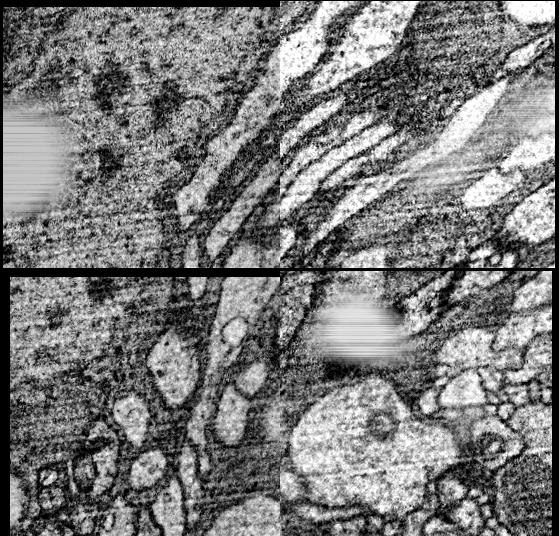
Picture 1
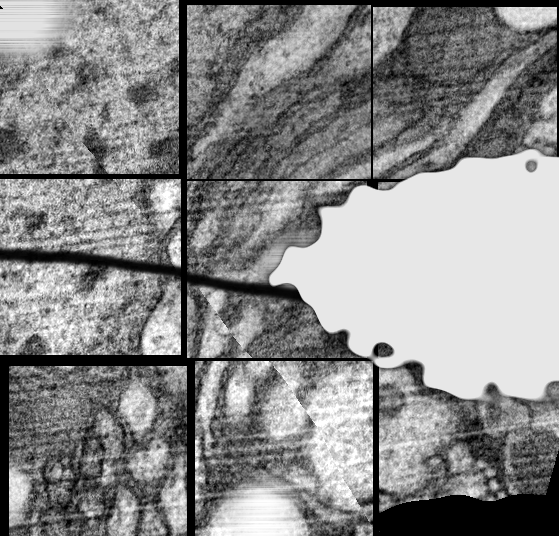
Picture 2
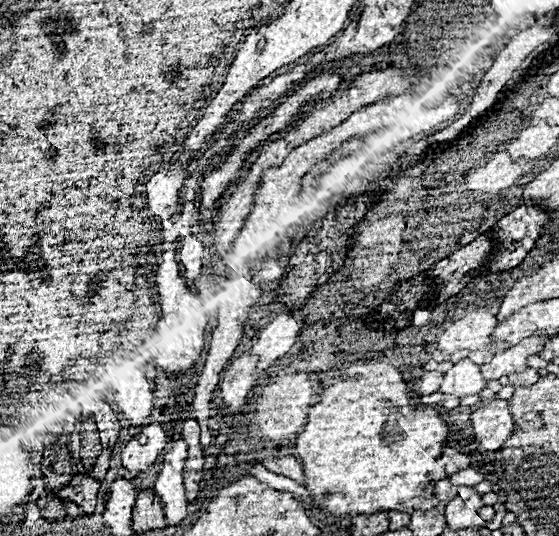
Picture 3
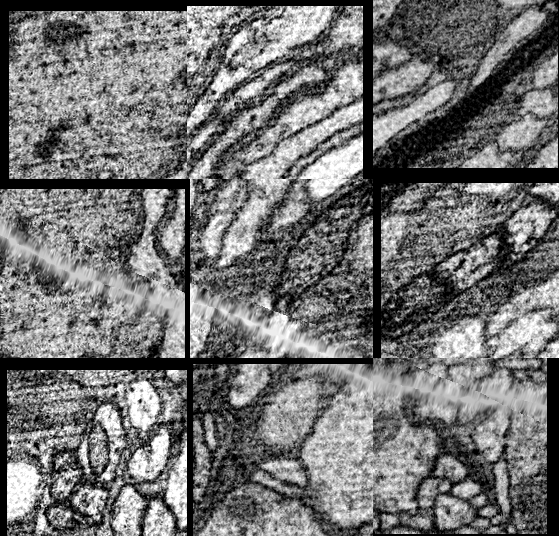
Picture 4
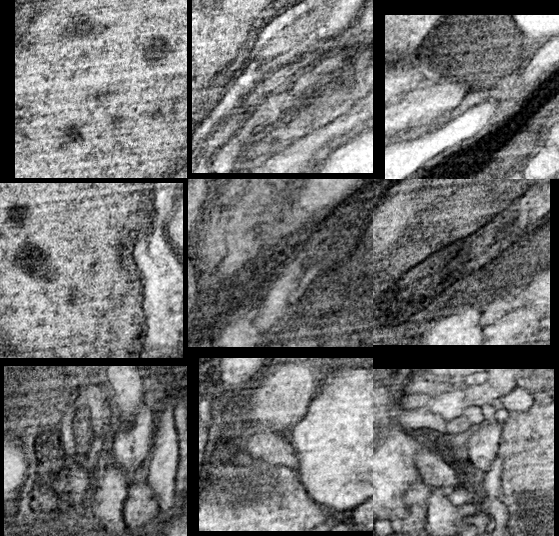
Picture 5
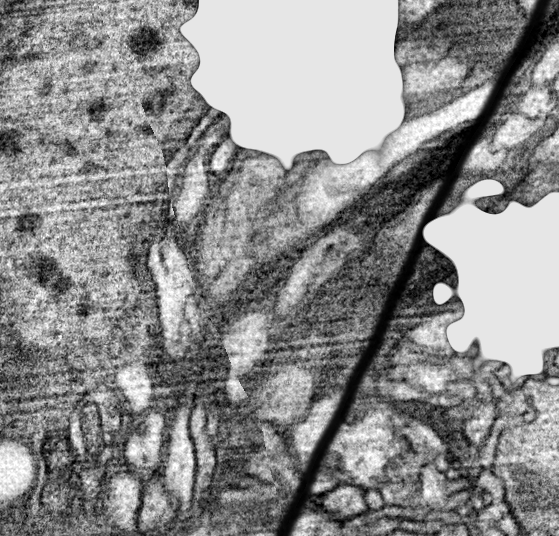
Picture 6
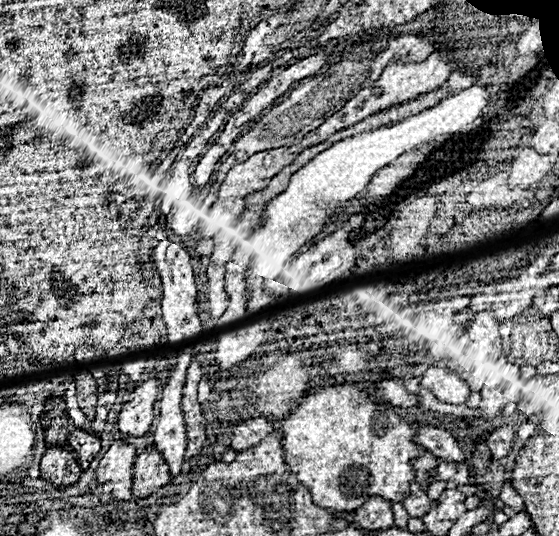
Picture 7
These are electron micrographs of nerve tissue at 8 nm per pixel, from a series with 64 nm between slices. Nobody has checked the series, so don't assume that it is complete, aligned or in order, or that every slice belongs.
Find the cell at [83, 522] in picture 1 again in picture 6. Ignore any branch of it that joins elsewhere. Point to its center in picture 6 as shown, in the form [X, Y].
[87, 479]

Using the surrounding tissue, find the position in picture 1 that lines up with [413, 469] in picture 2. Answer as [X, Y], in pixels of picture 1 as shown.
[405, 492]

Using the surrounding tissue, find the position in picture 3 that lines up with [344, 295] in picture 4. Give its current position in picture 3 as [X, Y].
[353, 291]

